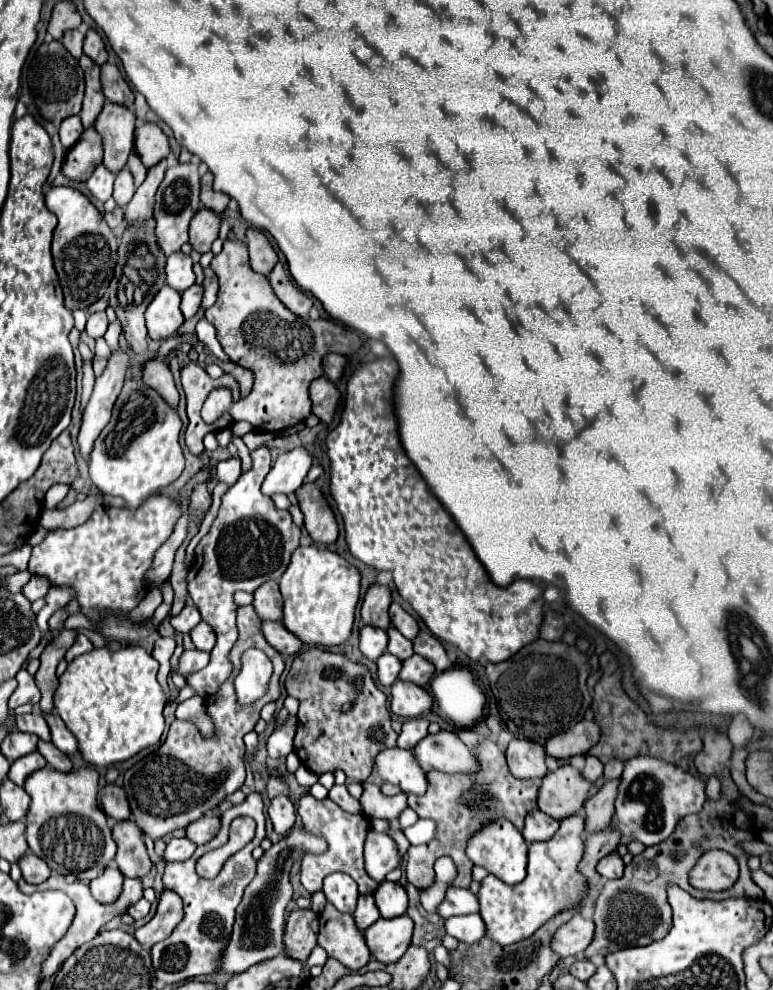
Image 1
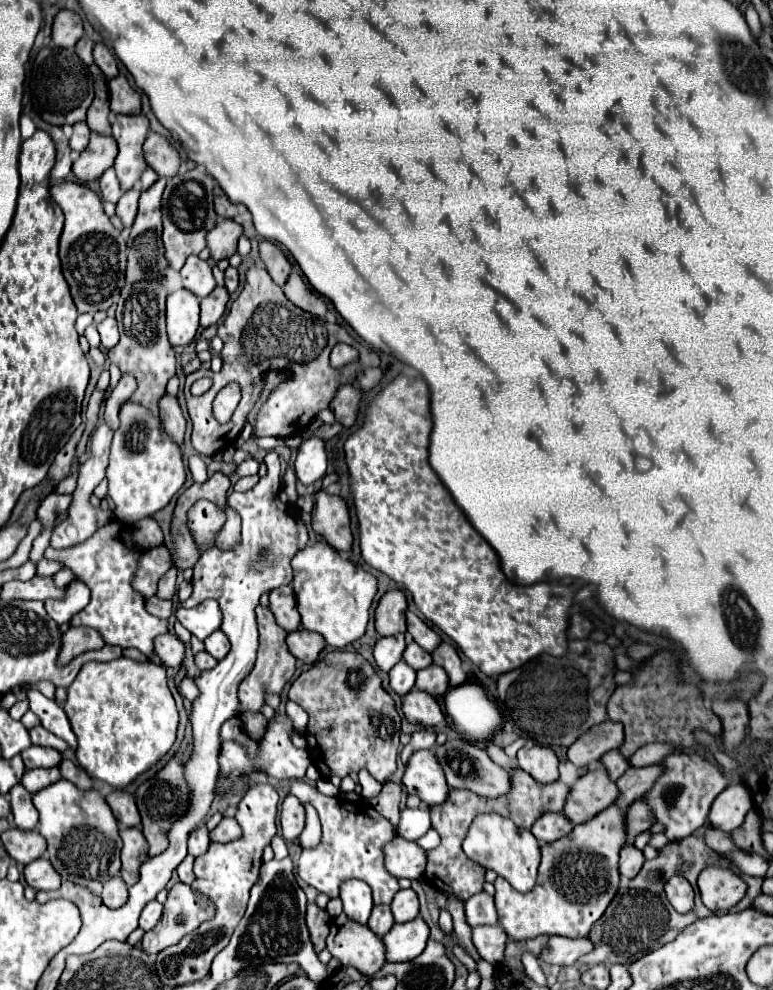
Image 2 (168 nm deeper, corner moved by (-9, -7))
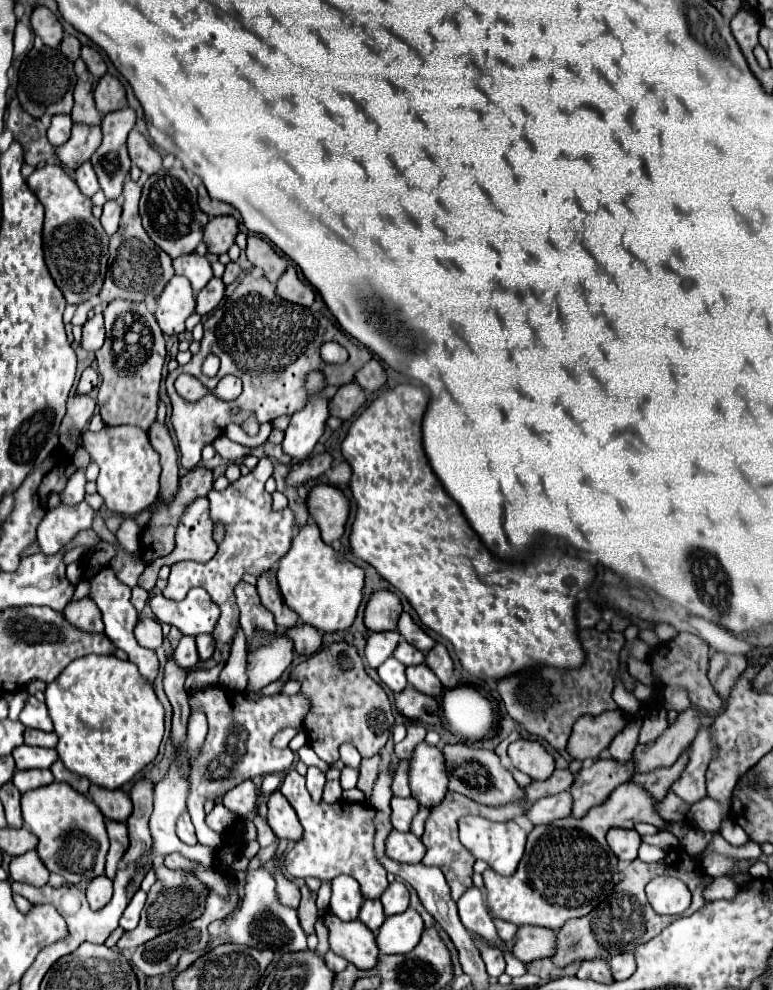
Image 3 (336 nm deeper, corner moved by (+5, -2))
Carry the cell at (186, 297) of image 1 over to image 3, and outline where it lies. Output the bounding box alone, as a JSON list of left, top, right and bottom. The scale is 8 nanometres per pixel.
[195,278,225,316]

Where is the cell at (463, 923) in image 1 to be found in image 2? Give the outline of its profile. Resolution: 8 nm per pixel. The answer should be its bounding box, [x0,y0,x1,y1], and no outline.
[473,925,507,969]

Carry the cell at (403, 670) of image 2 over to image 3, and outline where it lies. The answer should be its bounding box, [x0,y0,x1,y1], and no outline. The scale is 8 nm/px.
[379,656,407,692]

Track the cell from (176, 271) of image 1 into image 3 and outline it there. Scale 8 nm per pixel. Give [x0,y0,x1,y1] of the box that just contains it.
[173,254,213,294]

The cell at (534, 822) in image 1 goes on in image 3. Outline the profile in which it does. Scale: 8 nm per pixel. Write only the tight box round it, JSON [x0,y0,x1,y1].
[527,792,571,826]

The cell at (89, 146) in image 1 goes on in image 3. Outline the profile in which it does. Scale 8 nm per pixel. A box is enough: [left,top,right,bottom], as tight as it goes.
[57,124,101,170]

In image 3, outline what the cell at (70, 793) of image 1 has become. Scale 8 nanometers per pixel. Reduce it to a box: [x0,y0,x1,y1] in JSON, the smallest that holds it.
[21,782,109,884]

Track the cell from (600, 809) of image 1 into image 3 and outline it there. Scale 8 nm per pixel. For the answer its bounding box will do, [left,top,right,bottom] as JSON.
[633,708,699,774]

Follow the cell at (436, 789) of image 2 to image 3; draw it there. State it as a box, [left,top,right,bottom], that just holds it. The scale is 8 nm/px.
[409,742,447,808]

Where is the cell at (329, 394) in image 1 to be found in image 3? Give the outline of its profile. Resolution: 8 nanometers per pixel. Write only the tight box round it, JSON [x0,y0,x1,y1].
[329,382,365,420]

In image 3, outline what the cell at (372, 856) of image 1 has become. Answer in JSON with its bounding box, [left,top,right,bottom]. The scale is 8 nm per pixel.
[385,830,425,864]

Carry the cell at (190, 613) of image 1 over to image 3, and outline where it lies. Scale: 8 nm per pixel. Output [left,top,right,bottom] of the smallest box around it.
[149,588,219,636]

